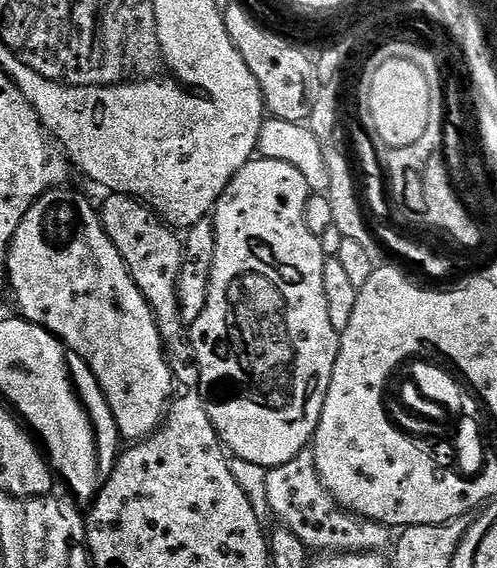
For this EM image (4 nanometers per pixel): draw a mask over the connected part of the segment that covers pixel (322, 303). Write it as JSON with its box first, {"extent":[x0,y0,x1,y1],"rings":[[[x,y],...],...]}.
{"extent":[191,159,341,470],"rings":[[[254,159],[248,161],[233,176],[211,214],[215,227],[215,263],[211,267],[207,307],[203,315],[199,315],[199,319],[191,325],[191,342],[201,378],[202,395],[207,405],[207,415],[211,415],[211,423],[221,435],[221,444],[233,457],[258,464],[267,470],[295,459],[310,448],[319,427],[319,419],[323,415],[323,405],[331,387],[331,375],[335,371],[335,359],[341,346],[340,332],[335,323],[331,323],[331,314],[327,311],[327,291],[323,285],[323,267],[327,254],[320,239],[313,234],[312,227],[305,222],[305,208],[309,205],[309,199],[311,192],[307,181],[291,163]]]}

